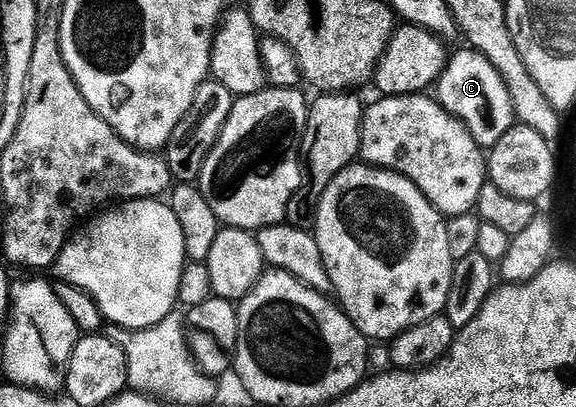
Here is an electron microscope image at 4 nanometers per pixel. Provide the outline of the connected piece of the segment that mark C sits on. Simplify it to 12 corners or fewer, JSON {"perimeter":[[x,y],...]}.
{"perimeter":[[448,57],[433,96],[490,148],[516,125],[489,59]]}

